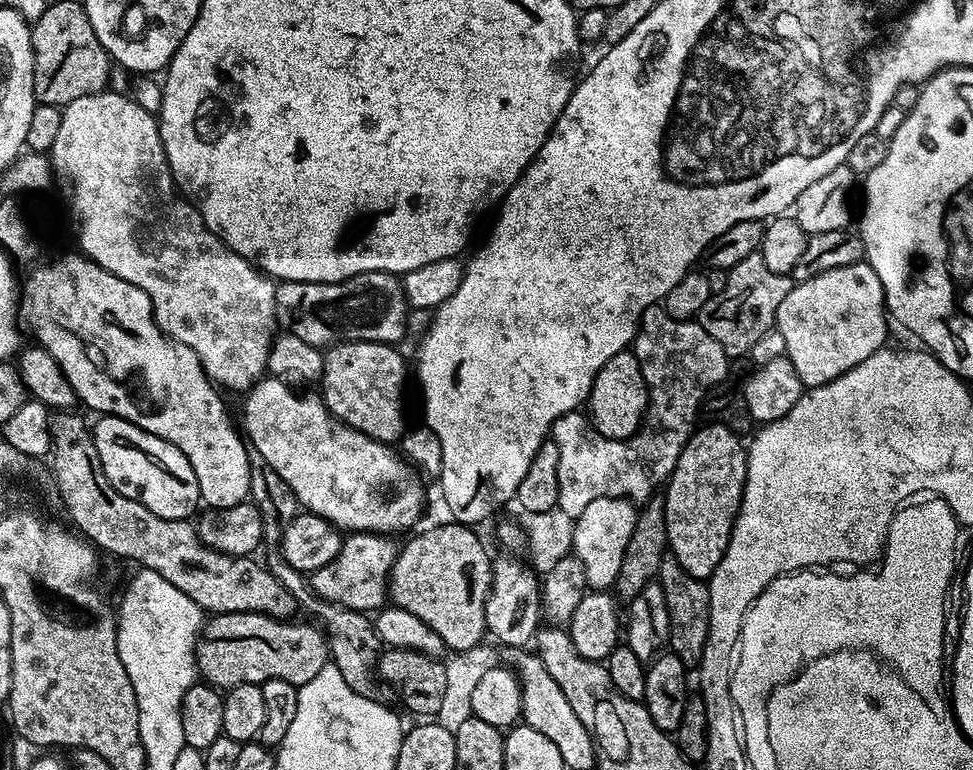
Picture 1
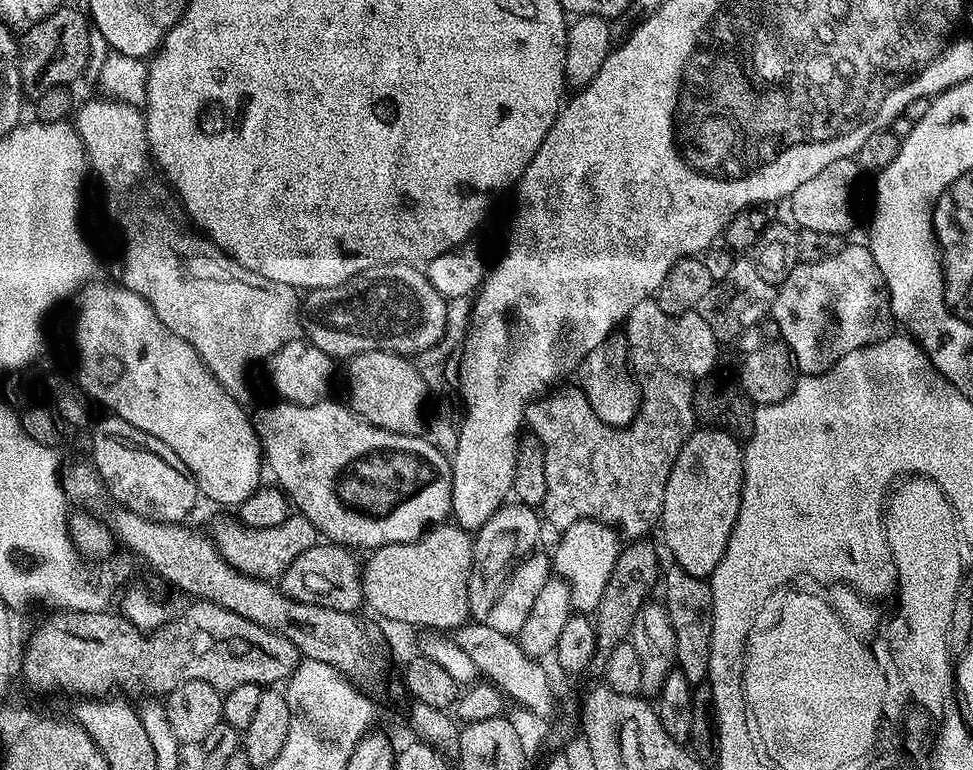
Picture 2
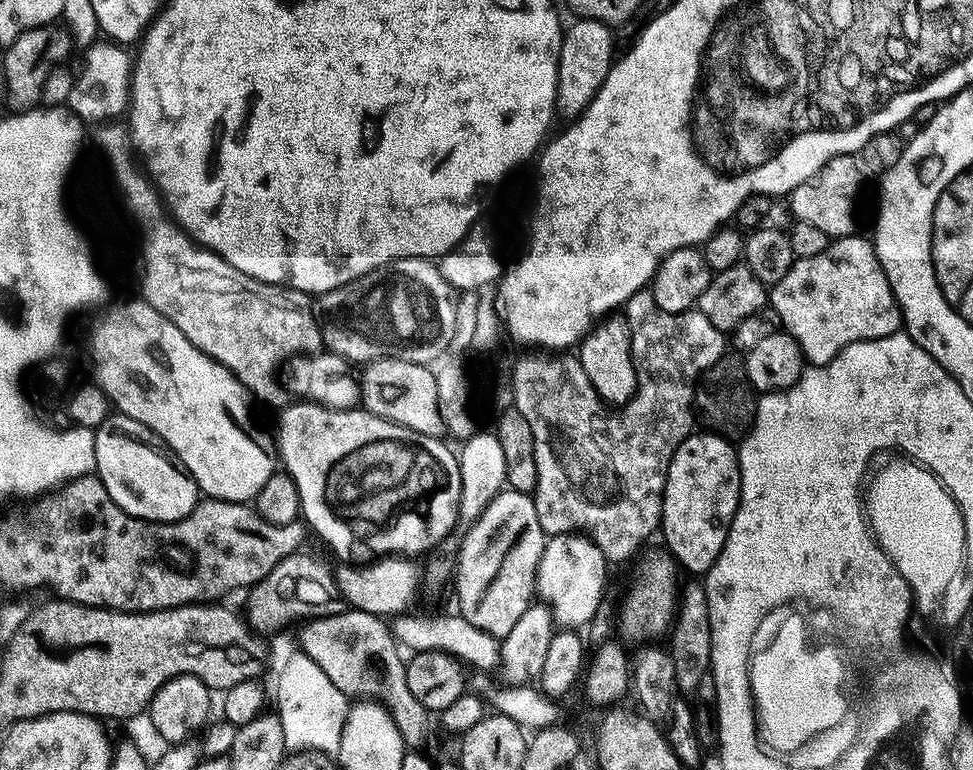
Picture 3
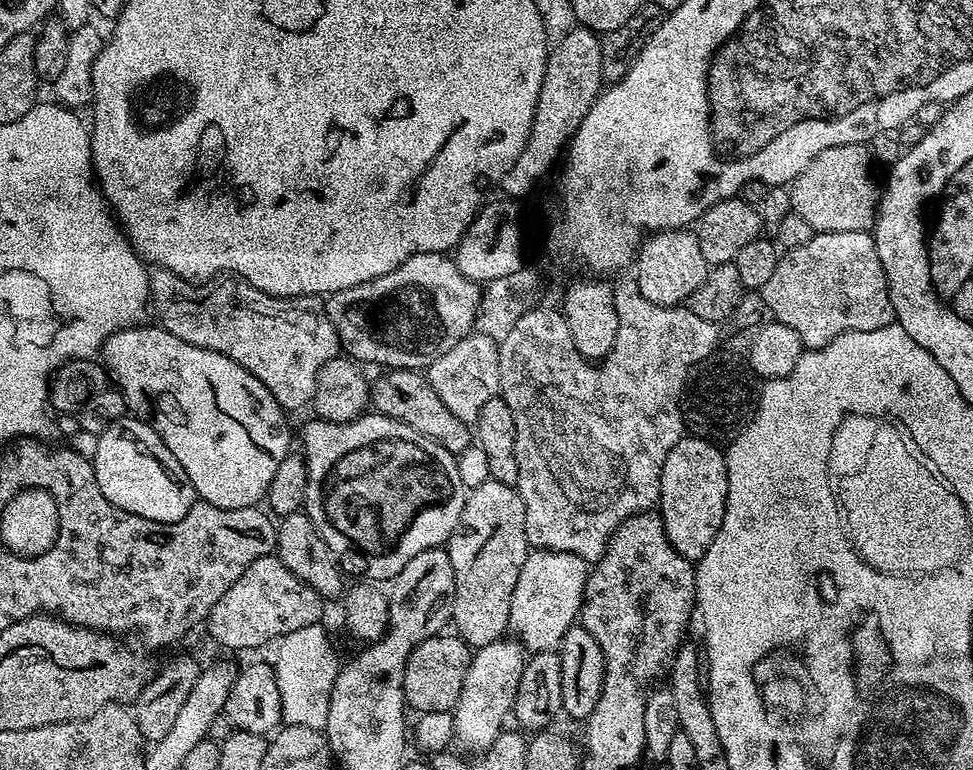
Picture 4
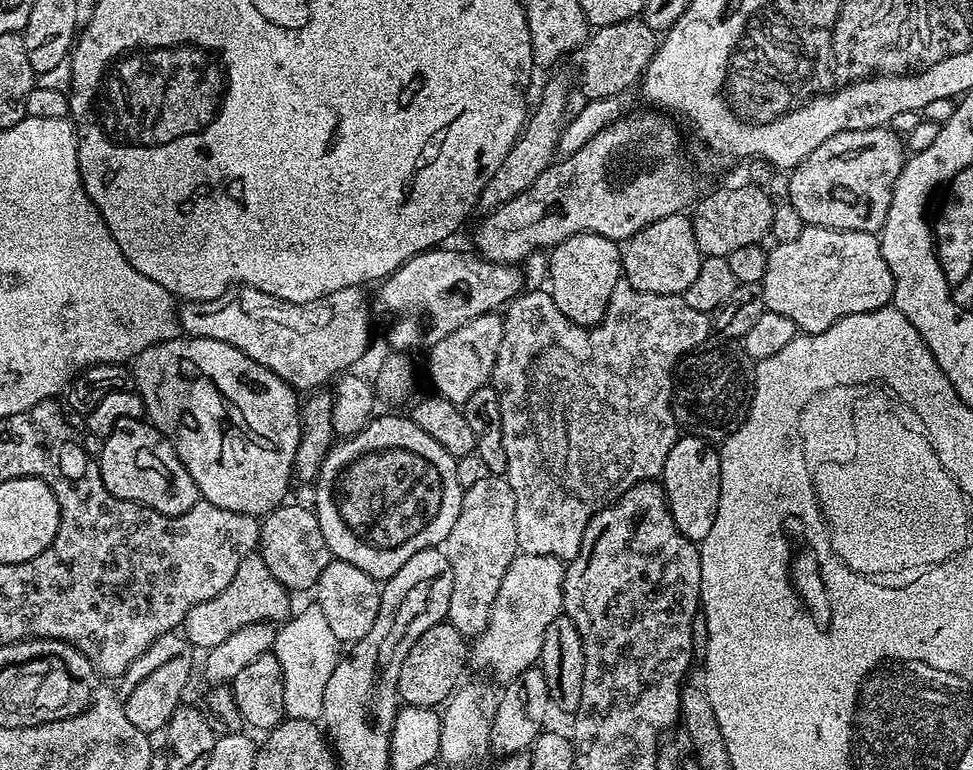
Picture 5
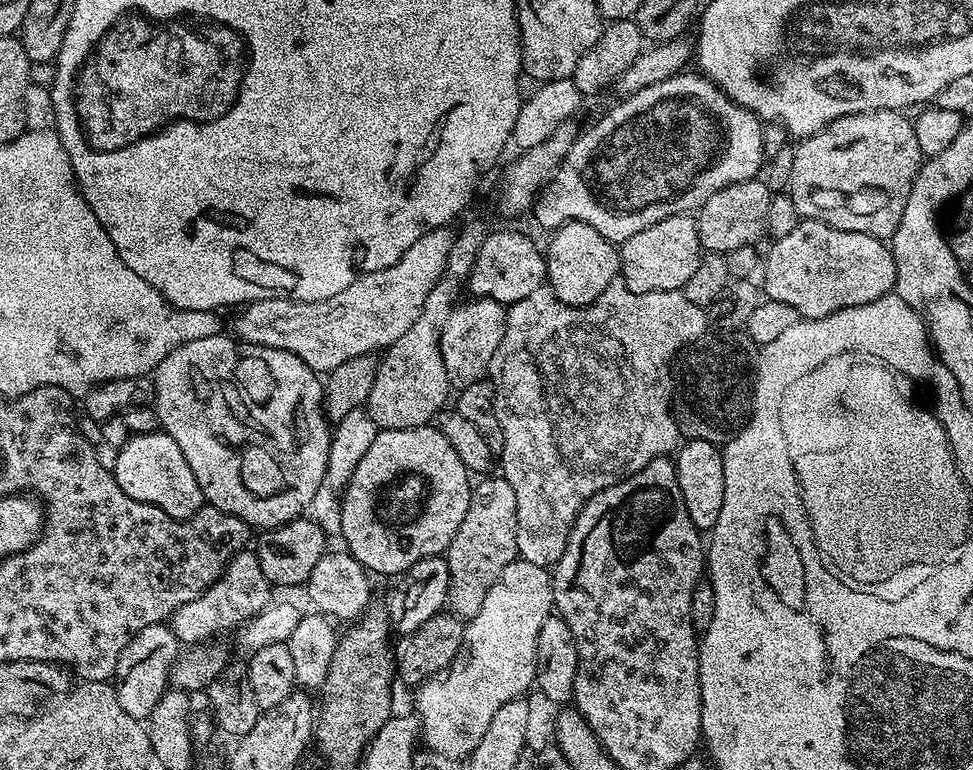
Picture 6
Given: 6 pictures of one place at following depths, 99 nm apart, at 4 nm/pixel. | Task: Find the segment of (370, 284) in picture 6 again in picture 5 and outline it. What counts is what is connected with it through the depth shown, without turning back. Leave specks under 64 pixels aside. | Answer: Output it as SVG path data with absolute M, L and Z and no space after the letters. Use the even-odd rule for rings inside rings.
M233 286L213 300L181 303L178 308L178 324L183 331L185 328L188 336L214 338L242 350L242 354L254 358L254 362L278 374L278 378L285 380L292 388L316 390L327 385L324 383L328 379L331 381L337 374L347 373L351 369L348 367L358 363L368 348L368 339L372 336L372 320L368 317L368 300L364 297L364 292L363 287L334 290L334 294L326 294L309 304L291 304L257 288Z

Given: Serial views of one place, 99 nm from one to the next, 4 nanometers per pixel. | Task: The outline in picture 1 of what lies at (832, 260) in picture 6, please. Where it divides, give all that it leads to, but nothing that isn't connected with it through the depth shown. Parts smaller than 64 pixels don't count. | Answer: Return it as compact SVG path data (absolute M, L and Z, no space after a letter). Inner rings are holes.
M861 262L838 266L809 280L793 283L790 294L786 294L786 298L782 298L782 306L778 306L774 328L777 333L780 331L780 340L784 343L783 355L794 366L801 385L809 389L846 374L846 370L858 366L858 362L866 362L870 354L881 351L888 336L888 324L890 317L884 307L882 282L878 282L878 274L874 274L867 262Z

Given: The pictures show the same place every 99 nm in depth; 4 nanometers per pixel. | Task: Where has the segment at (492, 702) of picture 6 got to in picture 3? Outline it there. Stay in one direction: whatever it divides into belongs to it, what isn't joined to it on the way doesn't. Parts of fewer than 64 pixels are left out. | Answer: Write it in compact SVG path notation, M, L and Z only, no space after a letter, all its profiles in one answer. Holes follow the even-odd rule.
M583 534L550 536L545 539L544 553L538 562L534 592L550 609L550 615L564 630L588 626L602 607L604 596L604 555L595 542Z

